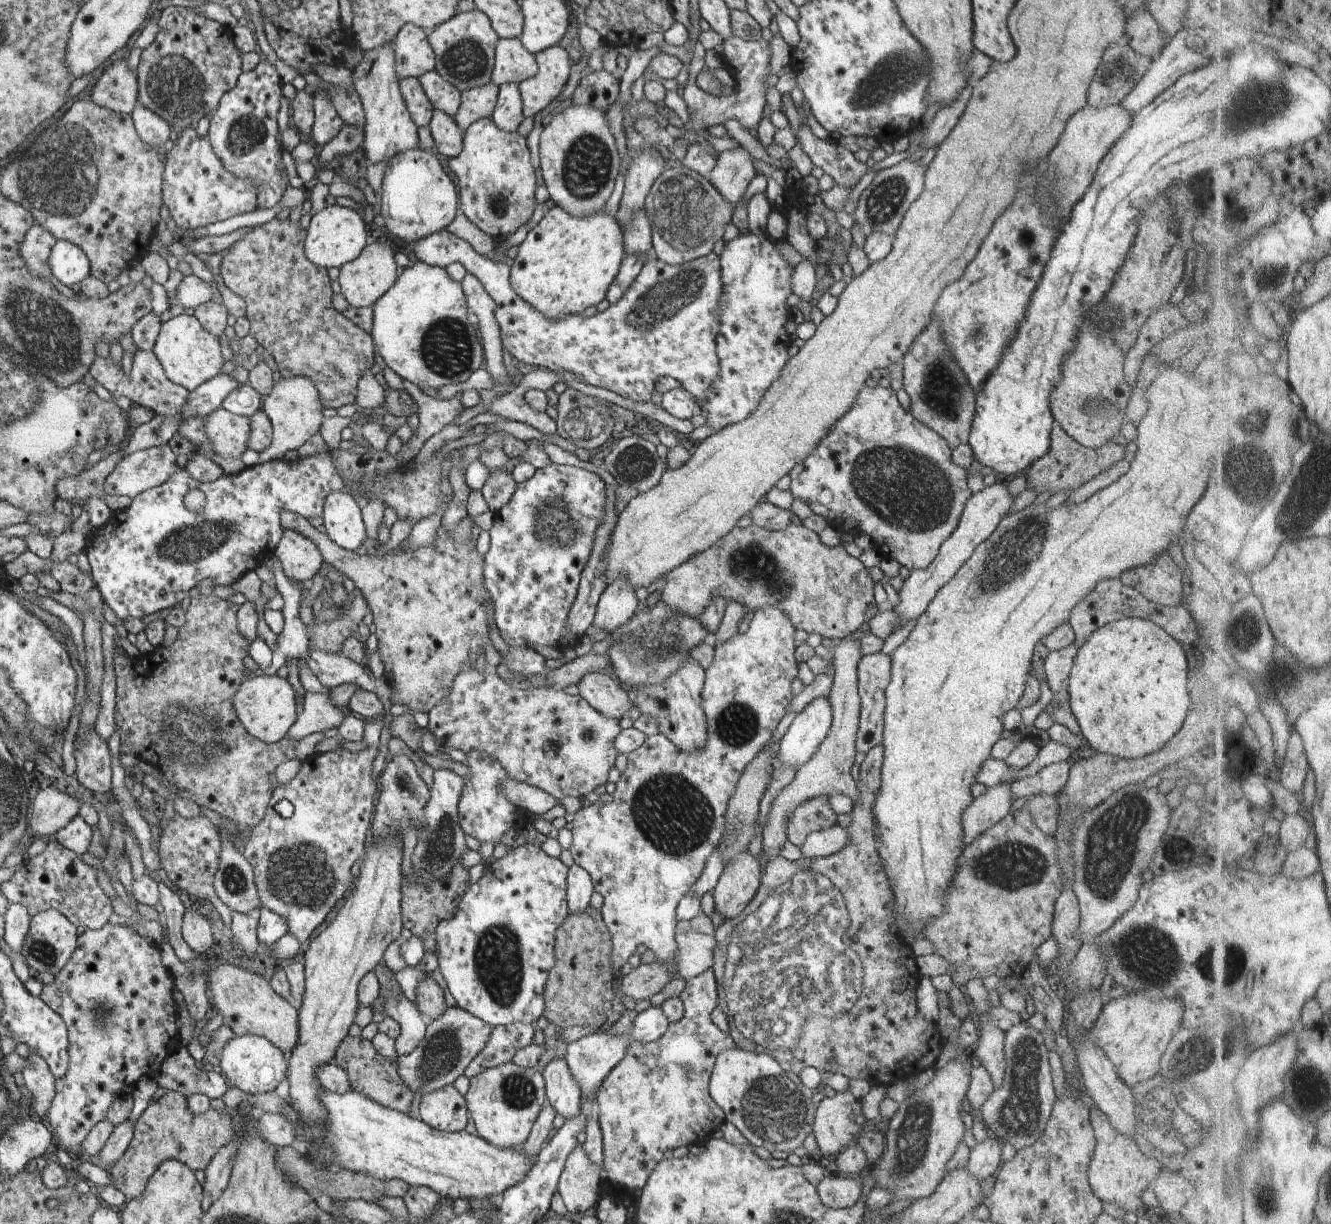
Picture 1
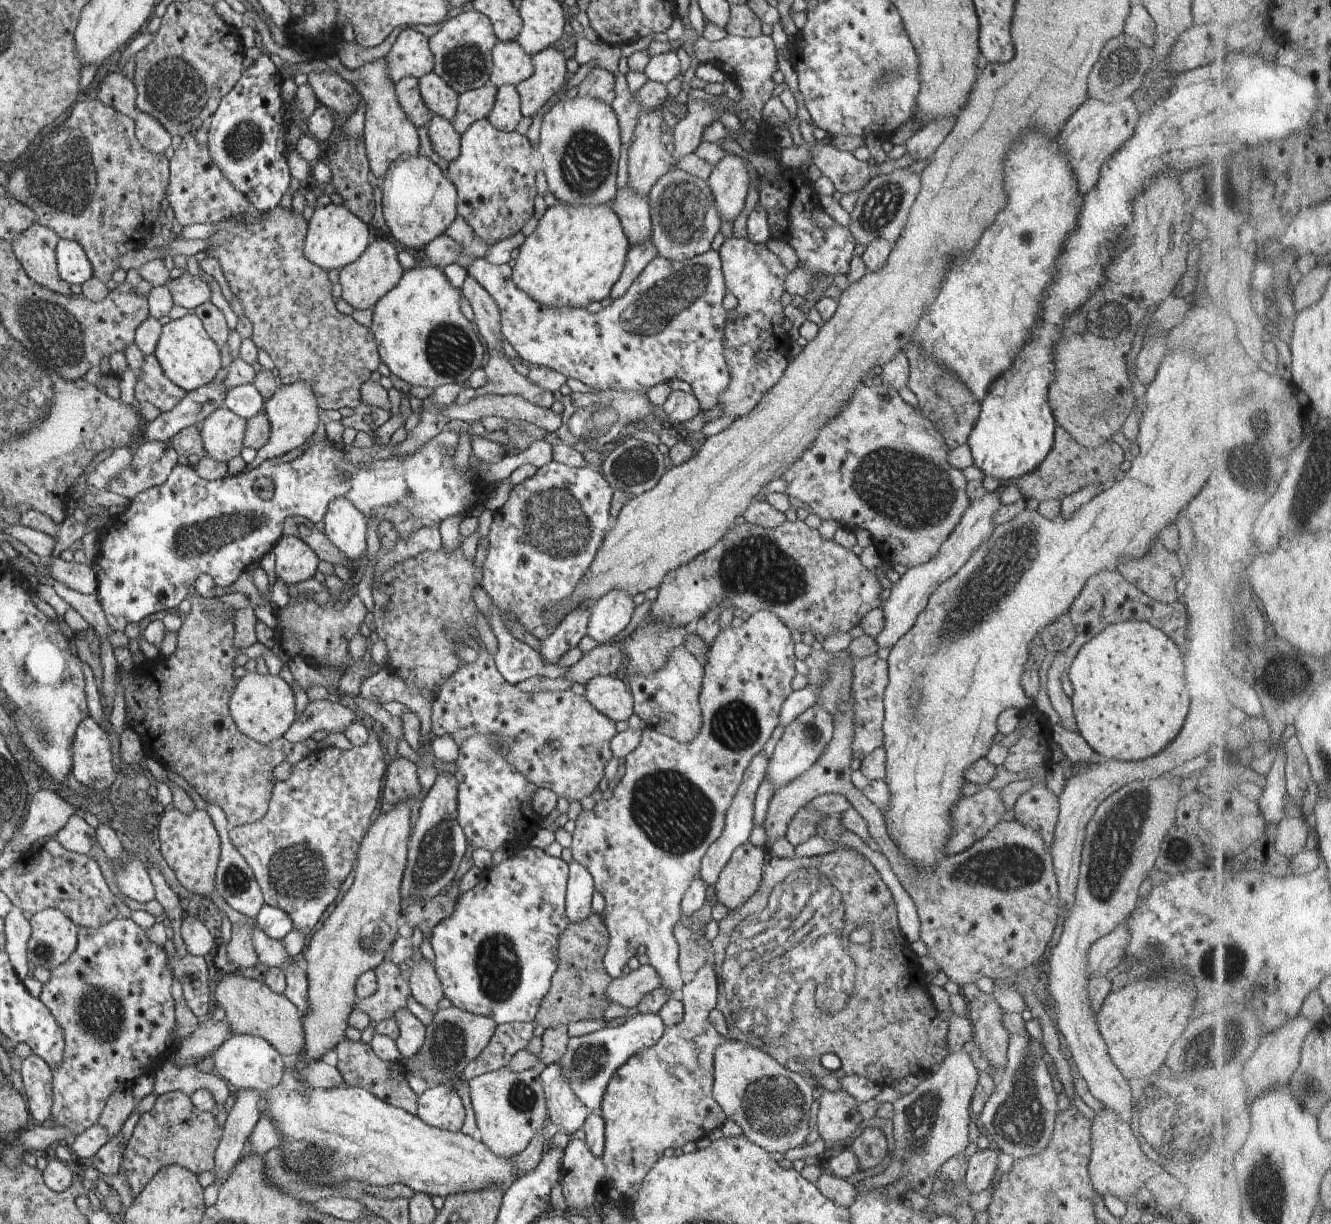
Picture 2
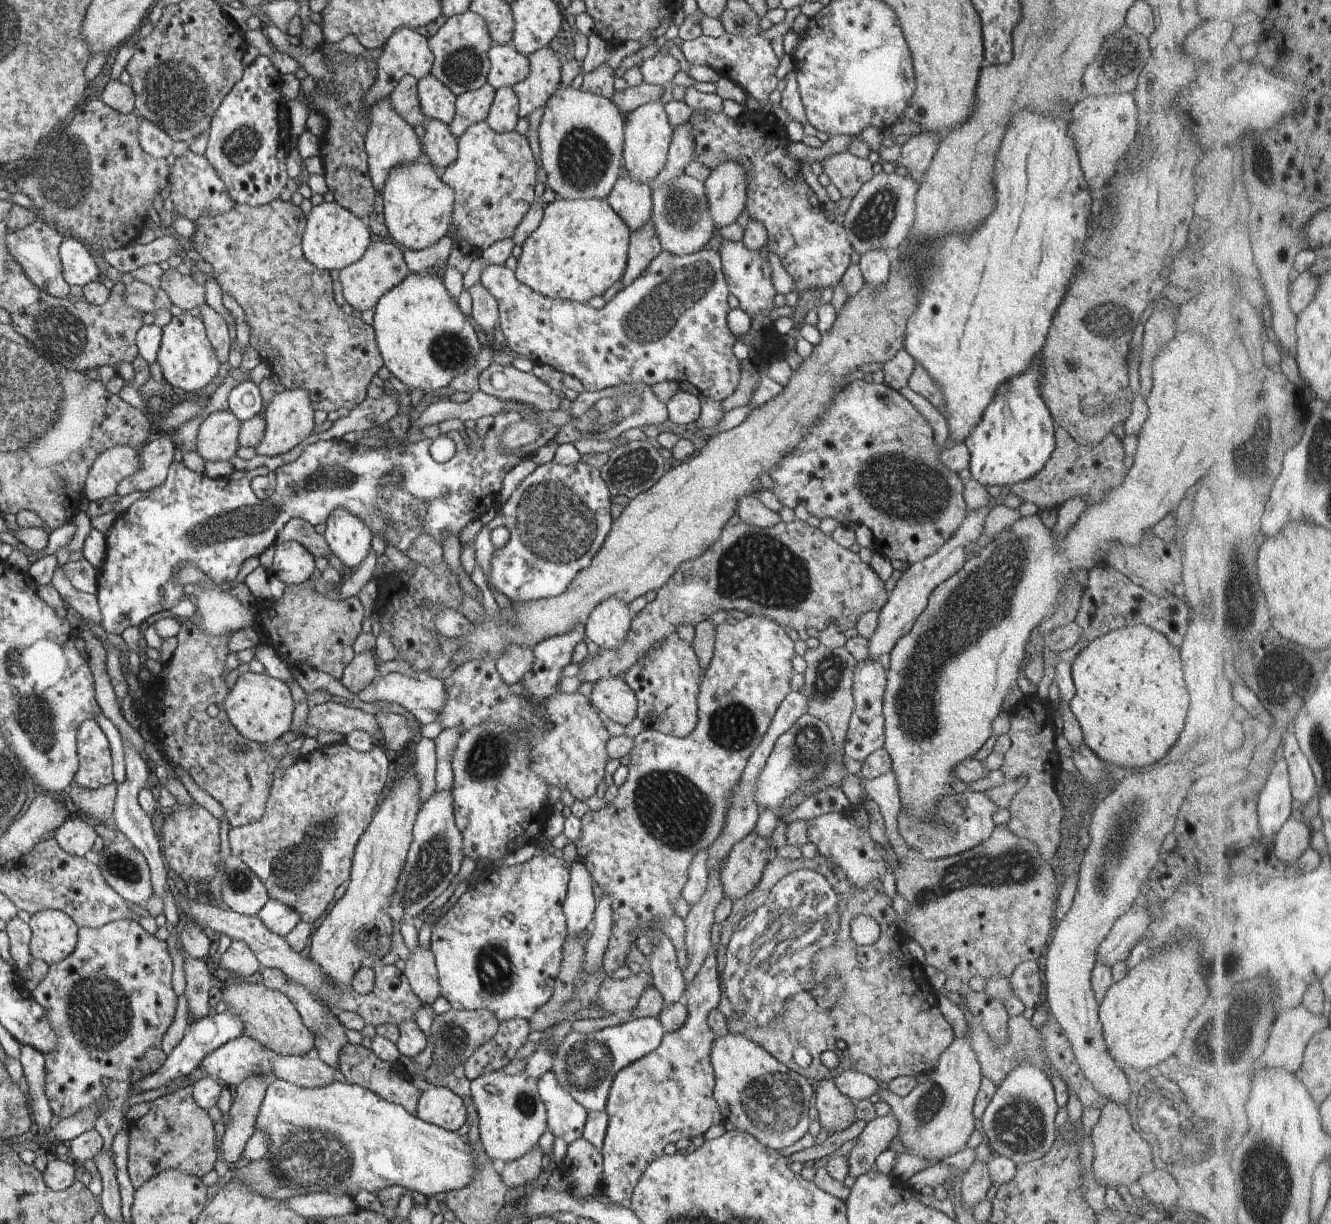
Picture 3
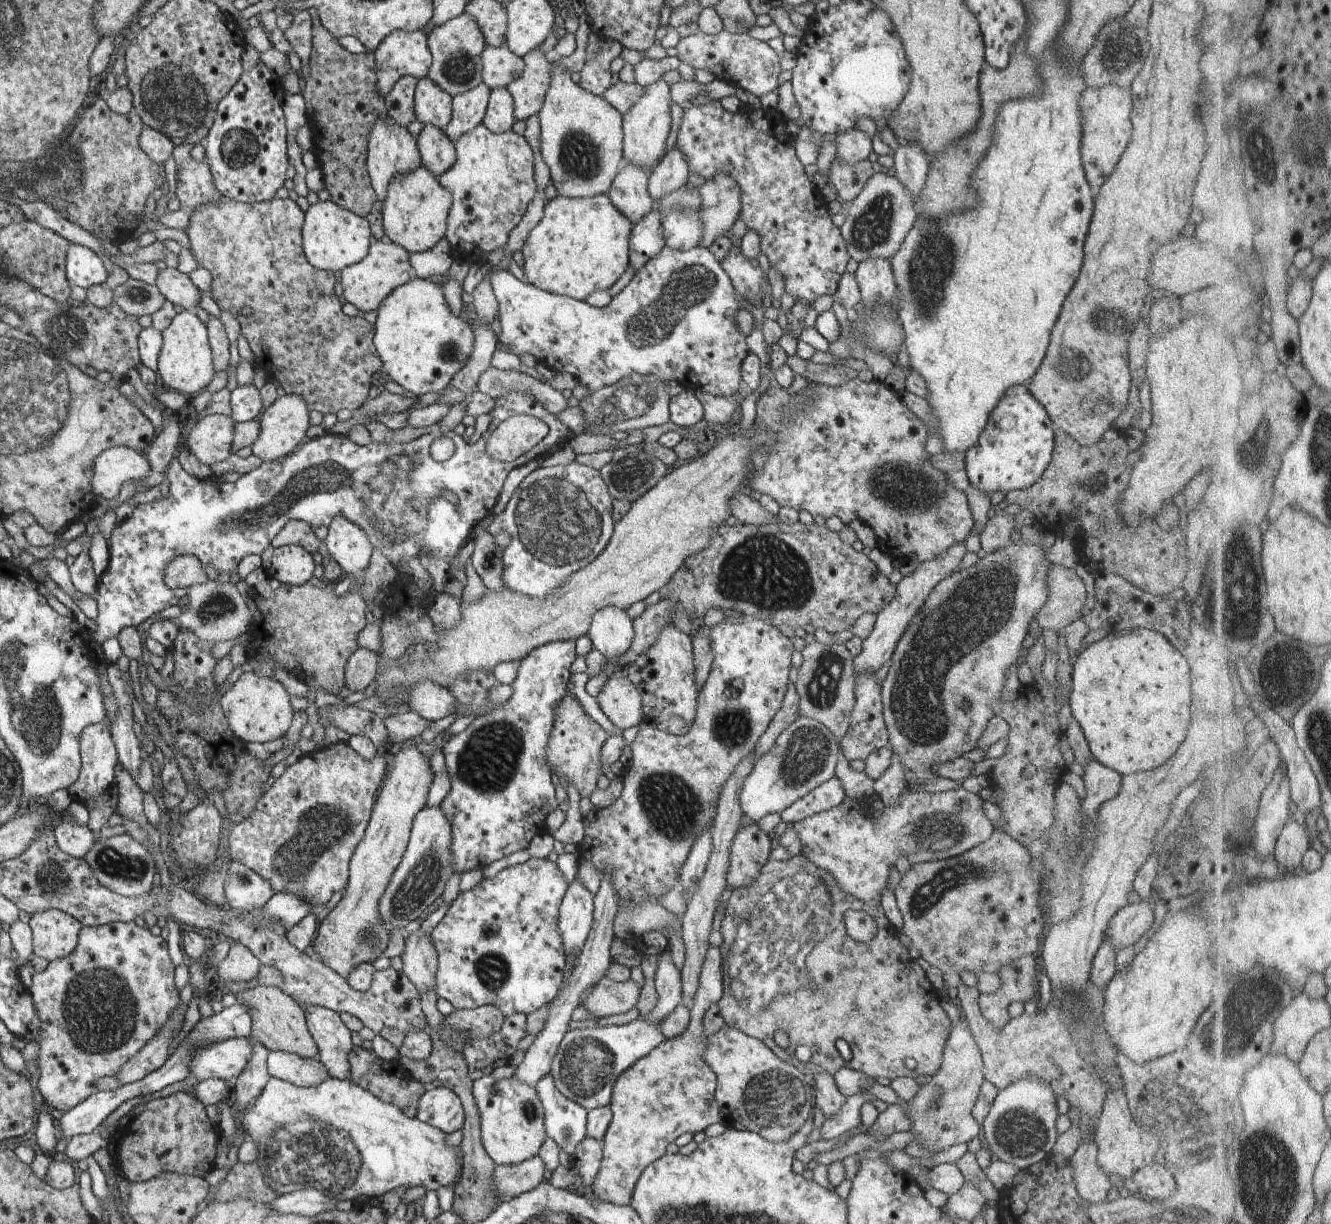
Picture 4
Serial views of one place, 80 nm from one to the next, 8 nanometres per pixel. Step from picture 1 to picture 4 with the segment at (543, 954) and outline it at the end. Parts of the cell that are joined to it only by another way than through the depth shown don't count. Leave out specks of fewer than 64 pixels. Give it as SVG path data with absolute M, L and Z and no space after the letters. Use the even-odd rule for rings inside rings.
M530 858L523 864L503 868L492 879L483 877L474 888L459 893L430 934L437 954L434 975L437 998L449 1002L460 1012L493 1004L501 1010L503 1017L513 1012L527 1015L547 1005L564 979L567 958L557 930L557 912L567 888L555 862Z

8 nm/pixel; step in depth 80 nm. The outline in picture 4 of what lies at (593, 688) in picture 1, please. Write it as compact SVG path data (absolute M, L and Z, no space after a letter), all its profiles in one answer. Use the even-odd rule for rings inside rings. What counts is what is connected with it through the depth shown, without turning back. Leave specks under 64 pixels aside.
M611 678L597 696L595 701L618 732L640 725L644 712L641 709L641 696L627 678Z

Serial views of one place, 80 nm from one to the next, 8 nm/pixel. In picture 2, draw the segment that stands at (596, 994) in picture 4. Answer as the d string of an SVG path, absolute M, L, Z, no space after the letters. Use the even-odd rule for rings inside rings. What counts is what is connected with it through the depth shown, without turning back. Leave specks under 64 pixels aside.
M648 963L639 965L626 976L611 979L606 986L605 996L610 1003L631 1008L655 989L659 989L660 978L656 970Z

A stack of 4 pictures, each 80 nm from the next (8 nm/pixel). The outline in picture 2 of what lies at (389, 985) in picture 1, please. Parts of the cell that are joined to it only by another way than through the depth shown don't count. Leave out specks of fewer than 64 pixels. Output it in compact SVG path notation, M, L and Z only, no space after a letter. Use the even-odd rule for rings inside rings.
M407 1007L398 1008L392 1014L392 1019L398 1028L397 1038L394 1040L395 1046L401 1058L408 1059L423 1044L424 1026Z

